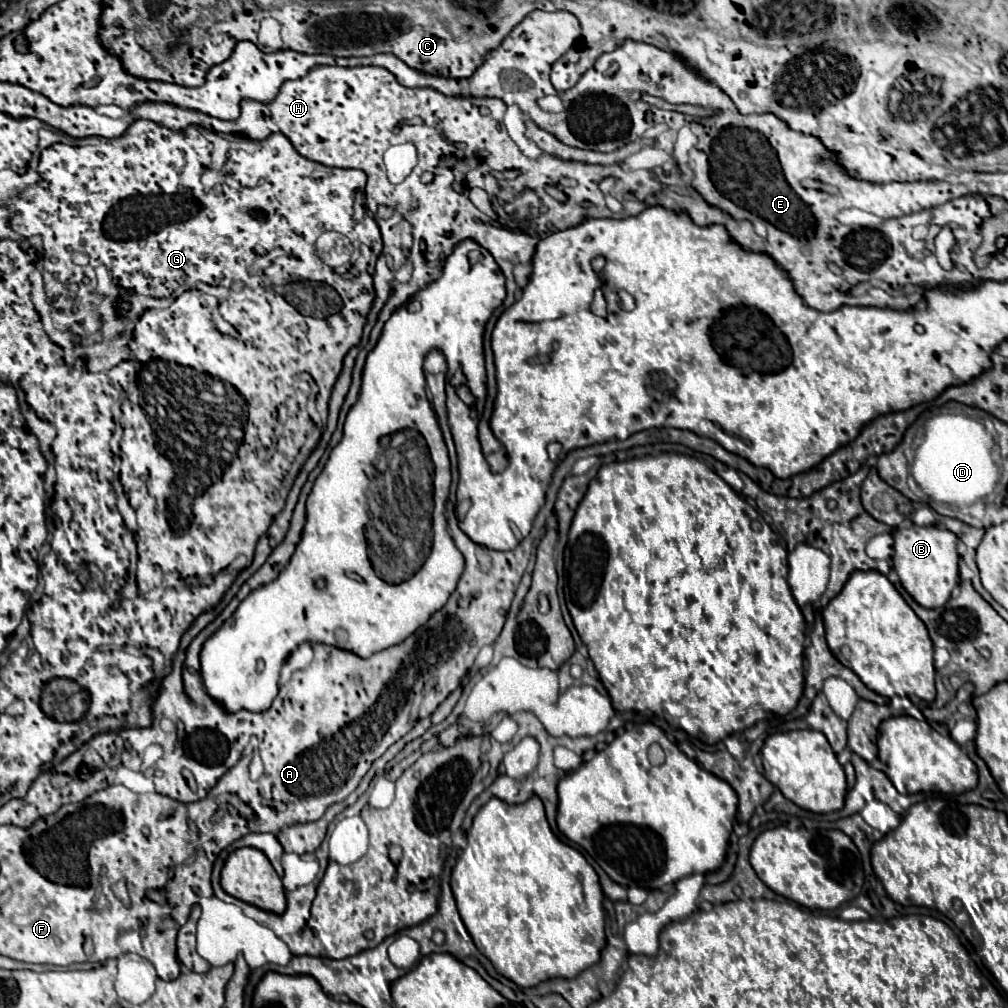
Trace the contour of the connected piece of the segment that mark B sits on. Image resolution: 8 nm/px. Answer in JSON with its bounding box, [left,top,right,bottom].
[892,526,958,608]

